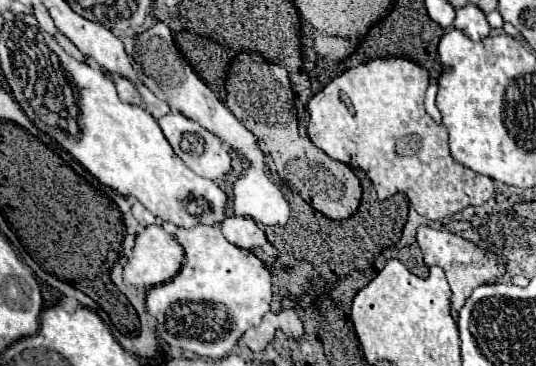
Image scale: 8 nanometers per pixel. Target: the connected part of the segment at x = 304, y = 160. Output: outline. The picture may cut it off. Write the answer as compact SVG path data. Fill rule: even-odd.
M238 53L226 75L226 93L228 109L268 147L278 175L294 193L330 219L346 219L358 209L362 191L352 167L328 157L308 137L300 137L296 127L294 93L284 67L266 61L260 53Z

